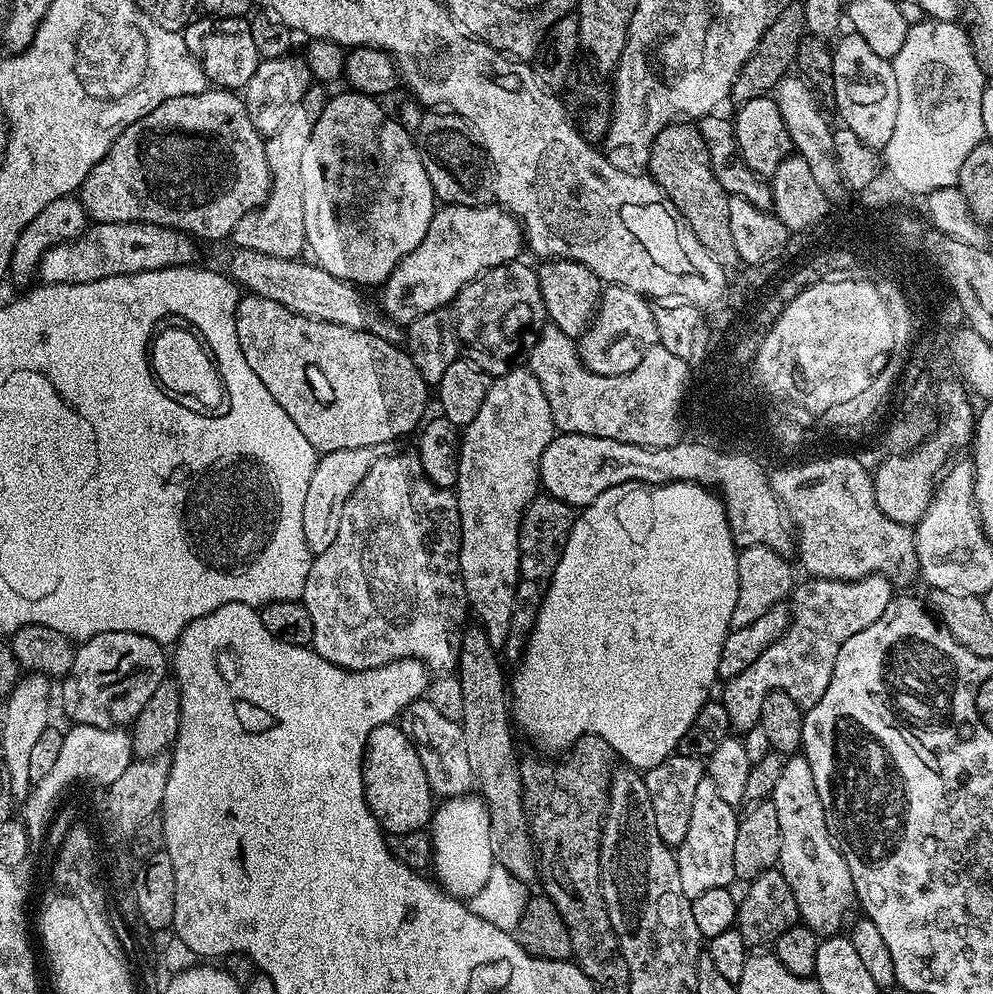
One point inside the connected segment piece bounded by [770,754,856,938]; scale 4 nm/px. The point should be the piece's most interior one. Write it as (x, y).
(811, 860)

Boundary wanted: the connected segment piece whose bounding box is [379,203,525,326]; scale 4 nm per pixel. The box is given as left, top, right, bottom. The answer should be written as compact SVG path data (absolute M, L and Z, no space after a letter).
M490 203L480 208L457 204L437 207L426 230L426 238L422 238L422 242L394 266L379 289L379 307L395 324L406 326L414 322L414 318L430 314L430 310L448 308L462 286L481 276L487 268L517 259L521 255L520 248L522 252L524 247L520 221L503 206Z

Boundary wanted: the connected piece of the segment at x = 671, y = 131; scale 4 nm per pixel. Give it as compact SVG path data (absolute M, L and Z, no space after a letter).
M677 122L668 125L656 136L652 153L648 159L647 175L674 202L680 216L688 223L690 230L710 250L710 254L726 270L741 263L738 251L734 248L734 239L730 235L729 194L718 186L706 146L700 137L699 127L692 128L688 122Z

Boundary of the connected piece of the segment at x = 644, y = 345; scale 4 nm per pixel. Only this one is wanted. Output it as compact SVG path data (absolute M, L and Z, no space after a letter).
M609 284L601 291L600 307L588 325L584 335L579 337L580 360L594 374L621 376L630 374L651 348L657 347L660 335L656 325L656 308L649 297L639 296L626 286Z

